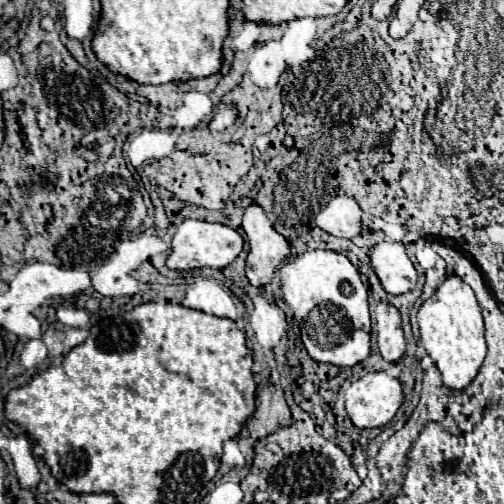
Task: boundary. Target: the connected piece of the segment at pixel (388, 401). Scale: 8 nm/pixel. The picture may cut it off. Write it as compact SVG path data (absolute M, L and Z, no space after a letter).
M370 372L346 390L346 412L358 428L386 426L402 404L402 384L386 372Z

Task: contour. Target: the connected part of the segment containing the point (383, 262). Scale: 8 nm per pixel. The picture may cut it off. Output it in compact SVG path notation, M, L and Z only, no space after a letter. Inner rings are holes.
M380 242L370 254L372 266L388 294L404 294L416 286L418 272L400 242Z

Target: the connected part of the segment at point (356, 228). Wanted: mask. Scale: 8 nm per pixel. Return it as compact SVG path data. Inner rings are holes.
M336 196L316 216L316 224L332 236L354 238L362 230L360 228L360 216L362 216L362 210L354 198Z

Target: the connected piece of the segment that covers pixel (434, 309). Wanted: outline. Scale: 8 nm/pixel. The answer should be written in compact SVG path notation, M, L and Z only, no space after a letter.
M448 276L436 290L436 294L430 300L426 300L418 310L418 324L420 342L424 344L436 368L440 370L444 386L452 390L468 388L468 384L476 378L486 358L484 322L472 288L458 276Z

